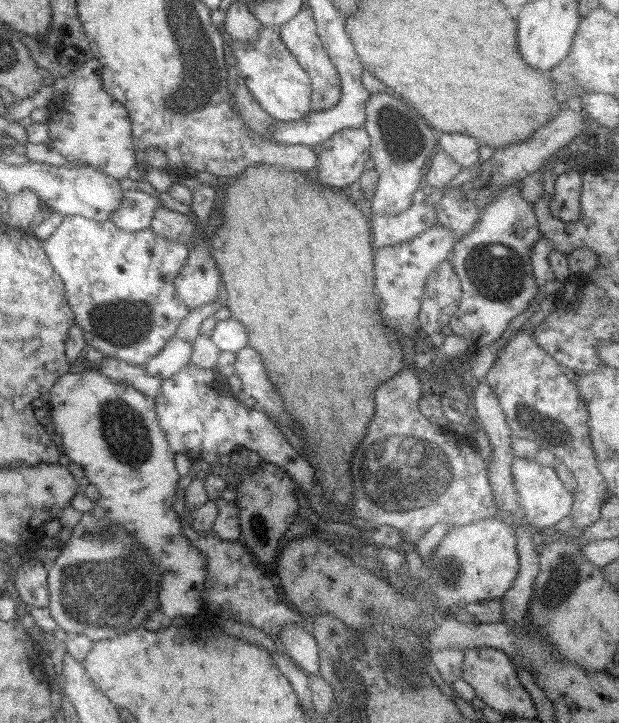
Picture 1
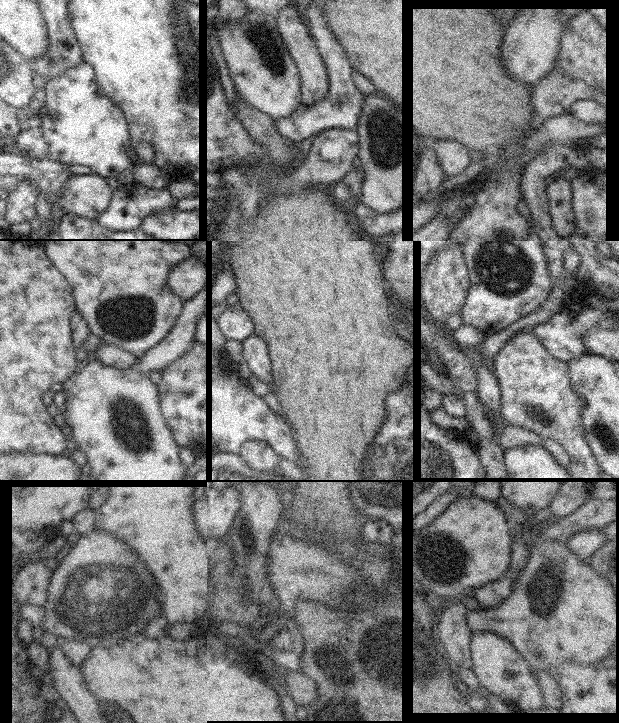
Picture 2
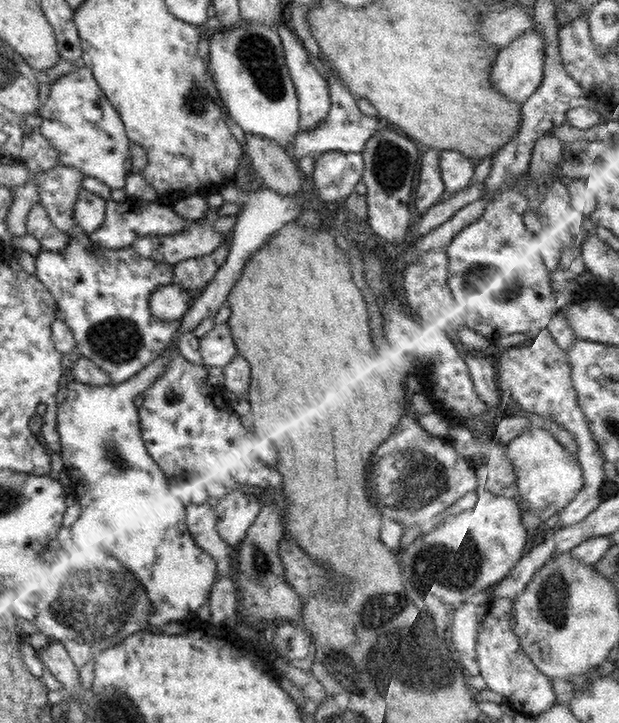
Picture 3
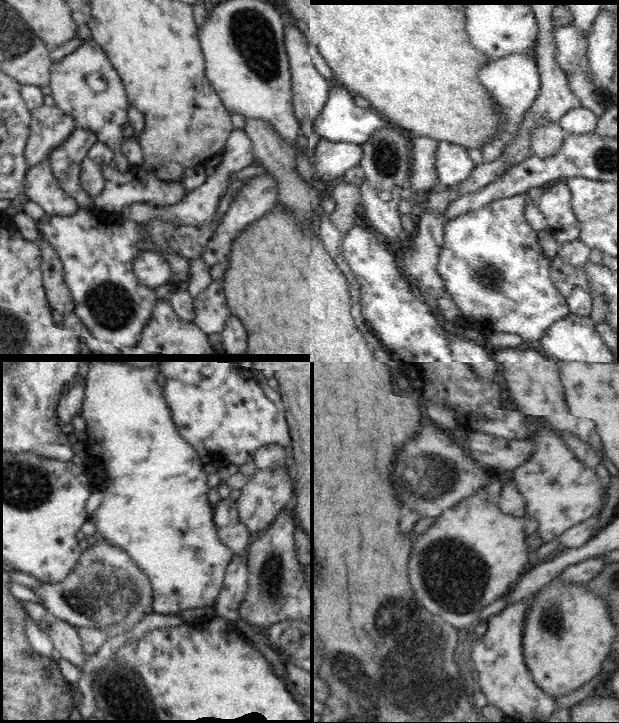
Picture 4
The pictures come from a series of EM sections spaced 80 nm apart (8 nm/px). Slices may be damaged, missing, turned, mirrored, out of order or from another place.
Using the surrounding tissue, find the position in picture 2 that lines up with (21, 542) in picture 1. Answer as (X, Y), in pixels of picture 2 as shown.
(28, 542)

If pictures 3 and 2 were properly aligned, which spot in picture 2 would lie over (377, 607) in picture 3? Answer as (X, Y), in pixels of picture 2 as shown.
(366, 595)

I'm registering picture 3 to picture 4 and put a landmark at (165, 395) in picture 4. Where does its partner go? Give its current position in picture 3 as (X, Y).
(134, 414)

